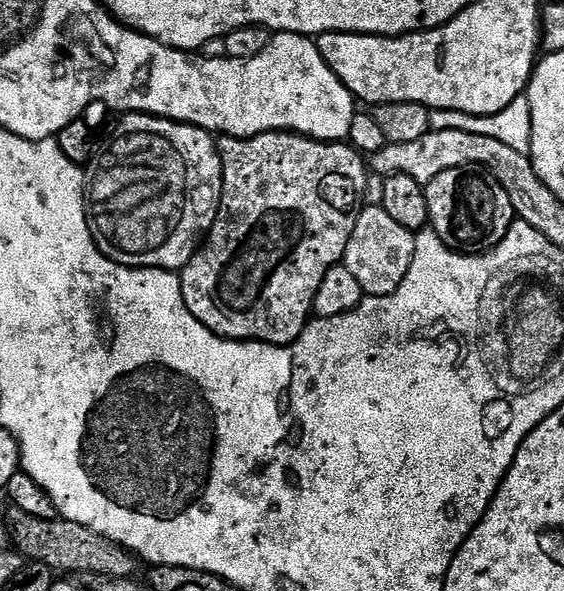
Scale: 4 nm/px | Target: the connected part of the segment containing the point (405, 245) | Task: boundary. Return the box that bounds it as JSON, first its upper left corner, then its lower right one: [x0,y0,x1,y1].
[344,205,415,296]

